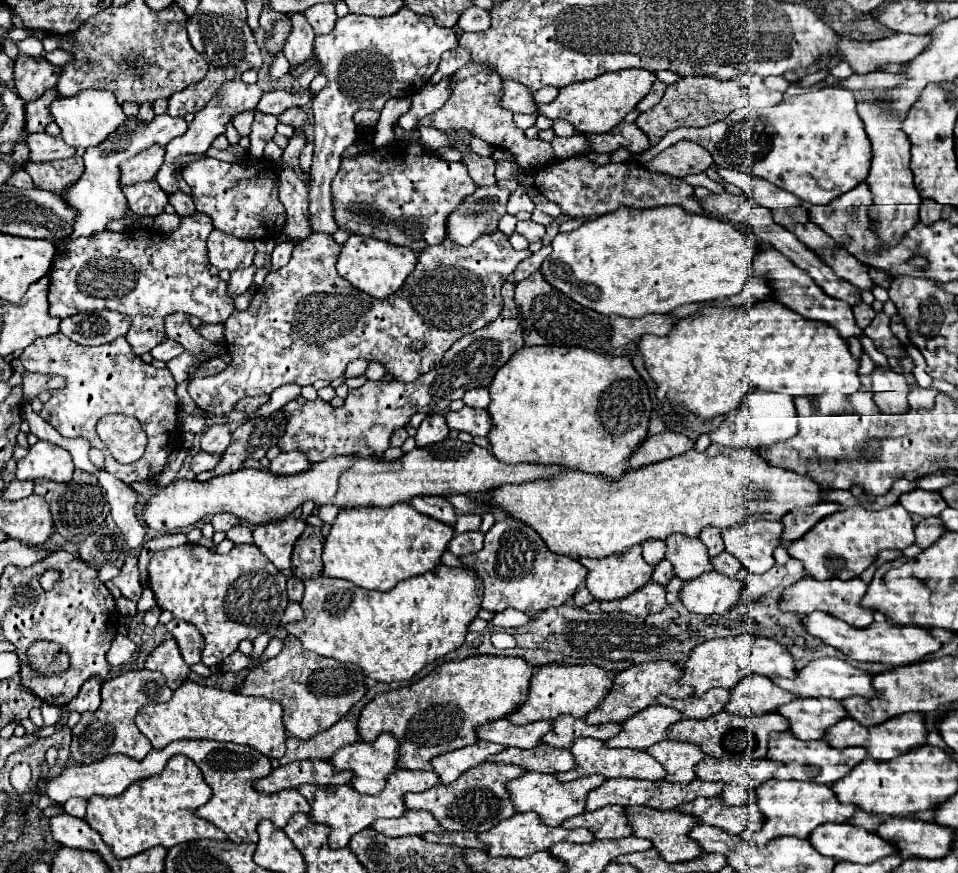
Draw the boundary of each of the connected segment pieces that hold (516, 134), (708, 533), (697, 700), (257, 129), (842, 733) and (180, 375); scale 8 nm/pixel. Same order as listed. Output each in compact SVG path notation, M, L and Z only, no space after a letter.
M474 61L466 63L462 69L458 69L458 73L454 75L454 91L450 95L450 99L444 103L442 109L438 109L436 113L424 117L420 121L422 125L430 125L436 129L442 129L446 133L454 131L454 129L468 129L472 131L476 137L484 139L486 143L490 143L492 147L498 149L506 149L511 151L513 157L516 157L518 165L524 171L532 171L538 165L546 165L554 159L554 151L550 149L550 145L546 141L542 141L540 137L536 139L528 139L524 135L522 129L518 129L512 121L512 113L506 113L506 109L498 107L498 89L500 89L500 77L498 73L492 69L488 69L486 65L478 65Z
M706 527L706 529L700 533L698 539L706 545L710 557L716 557L718 553L724 551L724 541L722 541L722 537L720 537L720 531L714 529L714 527Z
M718 687L718 689L706 691L702 697L670 699L670 697L666 697L666 695L660 695L660 697L656 699L656 703L666 705L666 707L674 707L674 709L678 709L682 715L686 715L686 717L690 717L690 719L708 719L710 715L720 713L728 699L730 699L730 691Z
M255 113L252 124L252 133L250 133L250 153L258 159L264 155L264 145L276 134L276 126L279 123L274 115Z
M904 713L902 717L892 717L886 723L874 725L874 727L864 727L854 719L842 719L836 725L832 725L826 731L826 739L832 747L844 749L844 747L864 747L872 759L878 761L890 761L902 753L908 753L914 747L920 747L926 743L926 729L924 729L924 719L922 713Z
M182 353L178 359L172 359L166 367L170 369L170 373L176 379L176 383L182 383L188 377L188 367L190 365L196 365L196 359L190 353Z

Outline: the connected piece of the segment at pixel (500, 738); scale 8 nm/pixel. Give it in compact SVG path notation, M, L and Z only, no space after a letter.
M496 719L484 725L476 727L476 735L482 741L500 743L504 747L520 747L520 749L532 749L540 743L542 735L548 733L550 723L548 721L536 721L528 725L514 725L508 719Z

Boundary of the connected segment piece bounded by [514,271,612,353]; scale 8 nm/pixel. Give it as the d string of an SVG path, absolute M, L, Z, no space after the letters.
M534 271L528 279L516 283L516 305L520 309L520 325L524 331L524 345L578 345L600 353L610 353L610 317L578 305L564 293L554 289L542 275Z

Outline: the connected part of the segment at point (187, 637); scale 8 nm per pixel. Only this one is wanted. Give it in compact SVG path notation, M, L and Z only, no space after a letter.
M172 619L170 623L166 623L166 629L174 637L174 641L178 643L184 661L188 665L200 663L204 641L202 641L202 635L198 633L198 629L182 619Z

